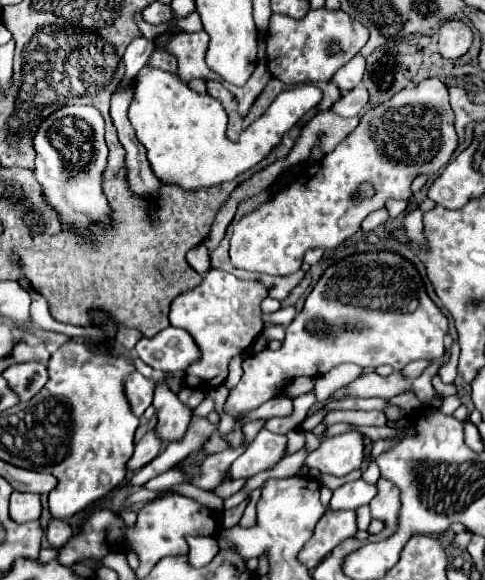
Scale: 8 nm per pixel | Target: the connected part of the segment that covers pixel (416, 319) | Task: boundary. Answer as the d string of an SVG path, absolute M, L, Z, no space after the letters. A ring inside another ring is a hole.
M391 250L351 254L323 272L303 310L287 326L283 346L275 352L265 348L243 362L243 376L229 392L225 412L235 416L253 410L283 384L299 376L319 378L345 362L363 368L391 364L399 370L413 360L437 360L445 354L445 334L447 318L429 298L413 262Z

